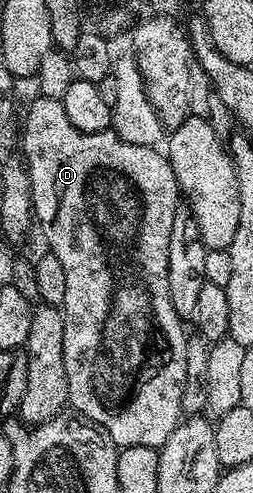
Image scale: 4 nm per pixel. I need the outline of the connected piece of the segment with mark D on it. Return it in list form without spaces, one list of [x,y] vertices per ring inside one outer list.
[[[35,97],[30,111],[24,114],[20,122],[20,154],[26,164],[30,177],[30,191],[34,205],[36,226],[42,229],[46,237],[49,253],[60,260],[64,268],[65,291],[61,312],[64,316],[64,372],[68,372],[70,385],[69,405],[75,406],[77,413],[85,421],[95,425],[115,447],[153,446],[161,448],[172,436],[183,417],[180,396],[184,392],[184,372],[186,371],[186,339],[187,327],[182,317],[172,308],[172,296],[168,293],[168,236],[172,236],[172,220],[180,205],[178,181],[170,167],[170,159],[161,149],[152,146],[128,144],[113,129],[100,132],[80,132],[80,128],[72,128],[72,120],[68,120],[68,112],[64,112],[64,104],[60,98]]]

